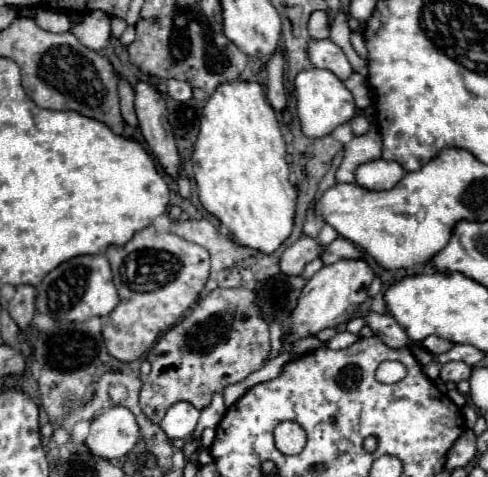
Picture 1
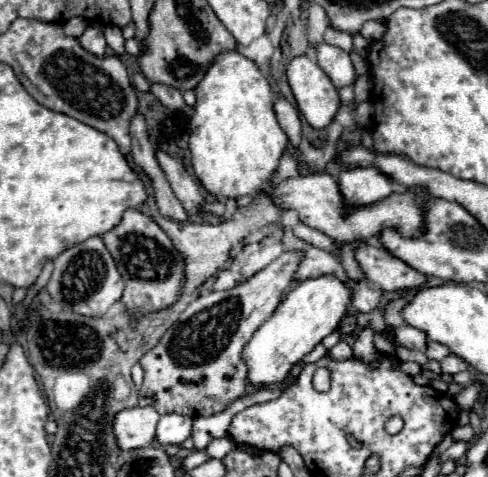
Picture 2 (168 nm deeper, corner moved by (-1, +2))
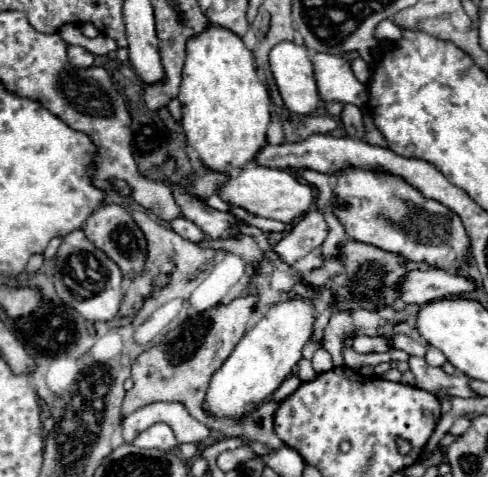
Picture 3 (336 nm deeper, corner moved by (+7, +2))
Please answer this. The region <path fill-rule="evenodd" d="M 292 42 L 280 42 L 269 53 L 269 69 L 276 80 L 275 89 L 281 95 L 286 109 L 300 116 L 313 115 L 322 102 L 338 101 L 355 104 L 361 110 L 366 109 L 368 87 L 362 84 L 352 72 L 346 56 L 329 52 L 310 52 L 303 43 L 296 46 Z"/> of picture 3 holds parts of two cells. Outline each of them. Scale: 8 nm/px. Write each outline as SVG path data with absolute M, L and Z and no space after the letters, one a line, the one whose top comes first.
M296 40L292 42L284 41L275 44L274 48L271 49L269 53L269 69L273 74L271 80L276 80L278 87L275 86L275 89L281 95L289 112L300 116L313 115L322 101L313 73L310 50L303 43L300 43L300 46L296 45Z
M313 51L310 57L322 102L351 103L366 109L368 87L354 77L346 56Z

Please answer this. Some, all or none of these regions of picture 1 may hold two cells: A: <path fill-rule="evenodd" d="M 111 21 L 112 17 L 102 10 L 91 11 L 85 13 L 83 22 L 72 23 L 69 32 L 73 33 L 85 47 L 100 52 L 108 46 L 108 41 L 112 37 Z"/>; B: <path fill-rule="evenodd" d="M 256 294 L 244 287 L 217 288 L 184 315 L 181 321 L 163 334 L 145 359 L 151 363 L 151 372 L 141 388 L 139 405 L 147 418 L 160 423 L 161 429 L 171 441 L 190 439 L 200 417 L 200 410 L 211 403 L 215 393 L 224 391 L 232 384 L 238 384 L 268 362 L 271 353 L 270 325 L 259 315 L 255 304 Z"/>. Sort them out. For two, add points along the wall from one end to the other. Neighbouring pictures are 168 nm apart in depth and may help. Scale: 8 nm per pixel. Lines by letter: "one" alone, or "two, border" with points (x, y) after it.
A: one
B: two, border (199, 410), (189, 401), (176, 401), (166, 410), (160, 423)

